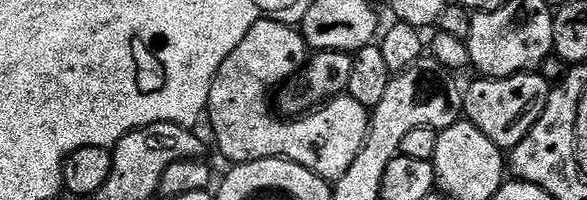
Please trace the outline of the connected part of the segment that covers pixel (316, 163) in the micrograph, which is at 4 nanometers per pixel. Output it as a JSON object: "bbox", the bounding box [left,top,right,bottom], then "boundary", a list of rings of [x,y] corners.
{"bbox":[206,17,371,181],"boundary":[[[260,17],[249,28],[241,45],[225,57],[221,69],[217,69],[217,77],[213,77],[213,85],[209,89],[209,101],[207,102],[206,118],[211,119],[211,131],[215,134],[215,143],[219,151],[228,159],[228,164],[238,165],[252,163],[262,159],[288,159],[313,173],[317,177],[328,181],[334,181],[345,177],[349,165],[353,165],[357,153],[367,140],[367,131],[371,128],[371,117],[368,108],[361,105],[352,95],[341,94],[327,100],[321,107],[307,112],[298,117],[280,117],[273,110],[273,103],[266,99],[267,90],[274,88],[275,71],[287,71],[294,73],[300,67],[306,67],[309,58],[309,48],[303,39],[303,32],[292,24],[279,23],[276,19]]]}

